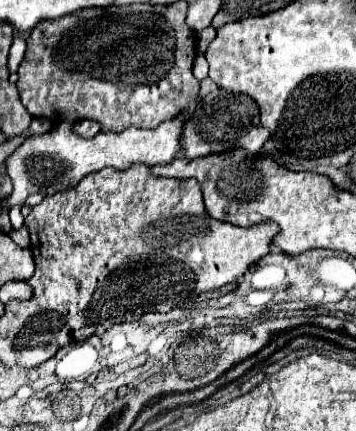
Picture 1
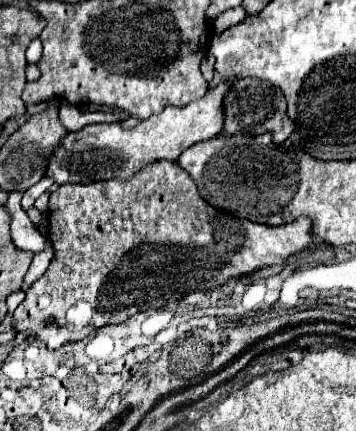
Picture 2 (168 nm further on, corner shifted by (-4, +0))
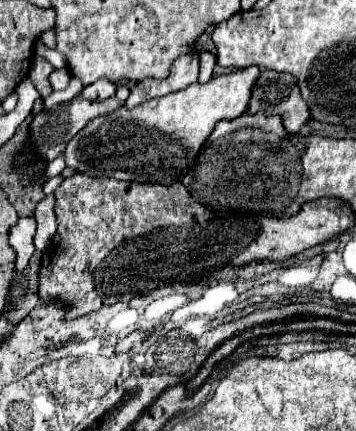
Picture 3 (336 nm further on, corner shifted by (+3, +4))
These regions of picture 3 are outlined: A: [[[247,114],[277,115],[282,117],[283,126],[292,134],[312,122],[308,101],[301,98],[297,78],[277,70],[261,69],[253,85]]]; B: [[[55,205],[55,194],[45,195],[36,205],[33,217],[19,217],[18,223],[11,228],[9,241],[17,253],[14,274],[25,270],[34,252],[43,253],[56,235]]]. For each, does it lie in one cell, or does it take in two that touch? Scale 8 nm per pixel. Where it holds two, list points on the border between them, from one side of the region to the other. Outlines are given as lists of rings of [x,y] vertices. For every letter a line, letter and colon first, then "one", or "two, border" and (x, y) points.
A: one
B: two, border (33, 217), (36, 223), (33, 238), (36, 250)

